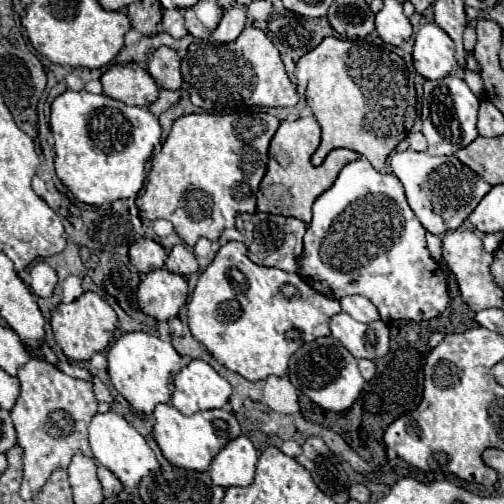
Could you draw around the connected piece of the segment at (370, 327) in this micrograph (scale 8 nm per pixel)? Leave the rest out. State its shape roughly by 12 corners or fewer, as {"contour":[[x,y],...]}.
{"contour":[[342,311],[330,331],[356,359],[384,357],[382,319],[360,323]]}

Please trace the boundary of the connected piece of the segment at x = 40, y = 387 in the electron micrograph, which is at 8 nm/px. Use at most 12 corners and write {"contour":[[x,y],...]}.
{"contour":[[30,359],[10,413],[28,501],[92,457],[92,383]]}

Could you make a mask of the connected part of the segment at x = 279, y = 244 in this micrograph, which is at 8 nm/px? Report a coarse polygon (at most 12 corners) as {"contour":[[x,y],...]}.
{"contour":[[240,213],[256,265],[298,271],[306,225],[296,217]]}

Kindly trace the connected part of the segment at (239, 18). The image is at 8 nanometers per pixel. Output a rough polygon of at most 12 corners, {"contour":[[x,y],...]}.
{"contour":[[242,7],[224,11],[212,39],[230,43],[246,27]]}

